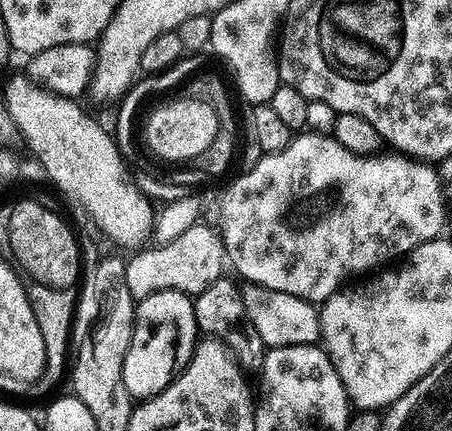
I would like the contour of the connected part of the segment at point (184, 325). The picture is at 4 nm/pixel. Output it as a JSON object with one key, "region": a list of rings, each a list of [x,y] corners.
{"region":[[[172,290],[153,292],[143,300],[137,301],[136,307],[138,307],[138,321],[133,321],[132,324],[130,346],[126,351],[122,377],[131,397],[141,402],[160,394],[184,371],[187,362],[194,356],[194,346],[200,339],[200,329],[194,313],[193,299],[187,293]]]}

